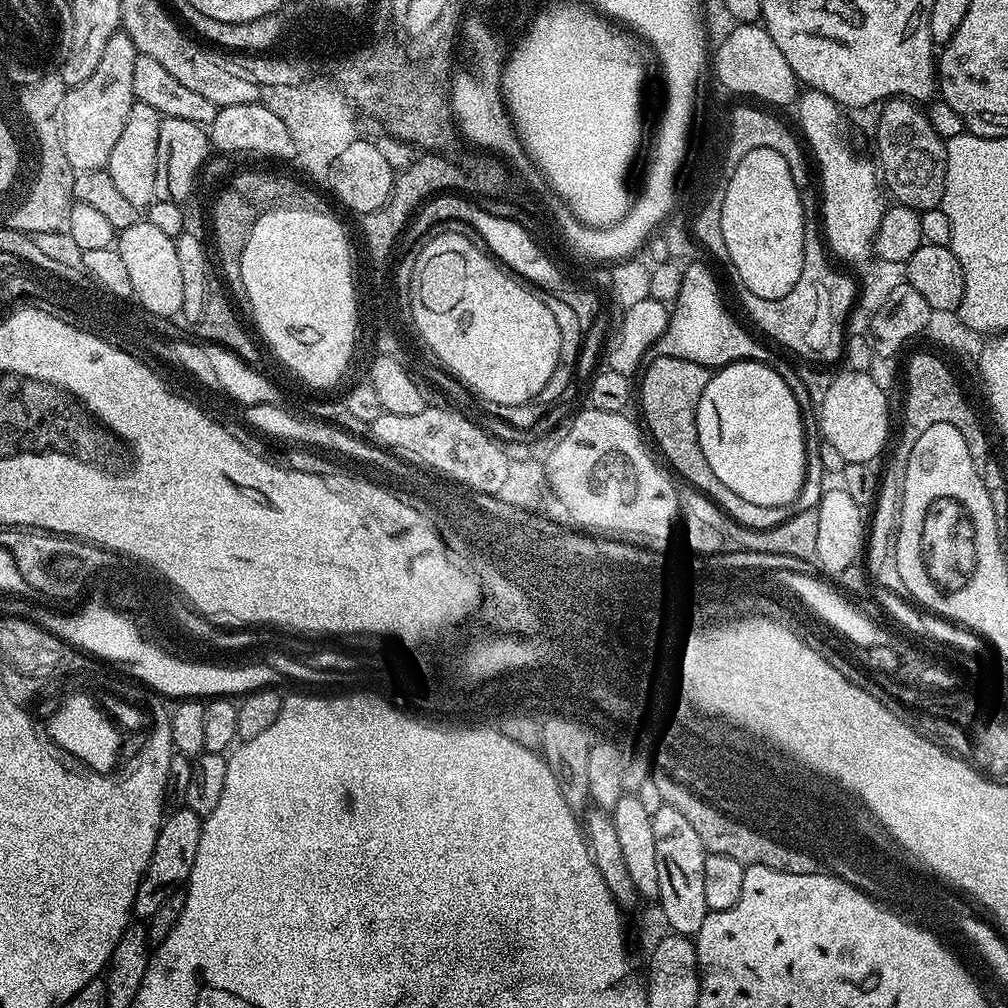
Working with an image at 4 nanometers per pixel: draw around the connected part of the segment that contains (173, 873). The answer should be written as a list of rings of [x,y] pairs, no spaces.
[[[185,806],[177,812],[168,812],[158,830],[158,842],[154,842],[154,854],[150,854],[150,866],[146,866],[146,874],[138,886],[138,894],[134,898],[133,913],[140,918],[150,918],[162,902],[177,895],[187,885],[190,870],[194,866],[194,854],[198,854],[198,838],[202,838],[202,817],[194,814]]]

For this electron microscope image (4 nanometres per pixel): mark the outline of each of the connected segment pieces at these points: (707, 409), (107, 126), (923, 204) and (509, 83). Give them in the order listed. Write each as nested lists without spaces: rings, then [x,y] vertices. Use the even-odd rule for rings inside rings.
[[[737,360],[735,364],[728,364],[715,374],[709,375],[708,385],[702,391],[702,398],[698,402],[696,429],[698,430],[700,449],[706,458],[706,462],[710,462],[710,470],[714,470],[714,474],[718,474],[718,478],[723,484],[730,486],[735,499],[754,502],[754,506],[782,506],[783,504],[792,504],[795,501],[801,486],[804,485],[804,468],[806,467],[806,458],[804,457],[804,417],[790,387],[778,374],[774,374],[774,370],[770,370],[764,364],[759,364],[753,360]]]
[[[118,31],[106,42],[105,53],[102,54],[94,74],[78,85],[73,85],[65,91],[61,104],[59,118],[63,128],[64,152],[70,166],[77,172],[86,172],[107,167],[110,153],[118,142],[126,124],[126,117],[130,114],[130,106],[136,102],[134,90],[134,62],[139,52],[129,36],[124,31]]]
[[[903,98],[885,100],[880,110],[880,117],[876,120],[876,152],[880,155],[878,172],[889,195],[891,197],[893,195],[897,203],[919,212],[926,212],[926,210],[934,208],[939,209],[943,205],[945,194],[945,141],[940,139],[940,135],[934,130],[934,126],[930,126],[927,111],[915,100],[905,100]]]
[[[564,4],[564,8],[552,8],[542,16],[536,28],[526,28],[501,79],[500,90],[506,94],[510,110],[516,112],[516,124],[520,124],[520,132],[528,140],[528,148],[536,152],[536,160],[556,180],[557,197],[590,227],[608,228],[627,216],[630,207],[624,179],[640,148],[640,99],[648,76],[639,43],[631,31],[616,32],[604,20],[596,20],[591,11]]]

